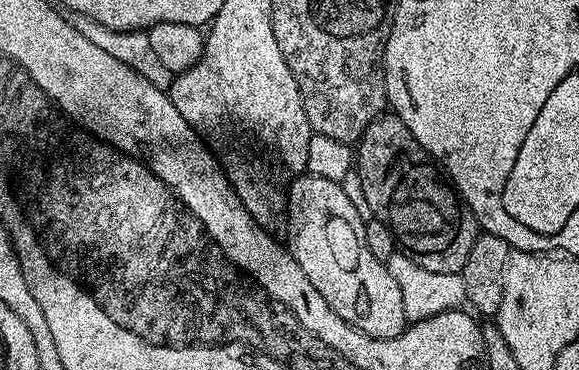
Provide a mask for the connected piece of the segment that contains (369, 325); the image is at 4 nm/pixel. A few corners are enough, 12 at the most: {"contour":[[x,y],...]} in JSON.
{"contour":[[342,184],[287,187],[287,246],[345,323],[390,339],[403,293]]}

